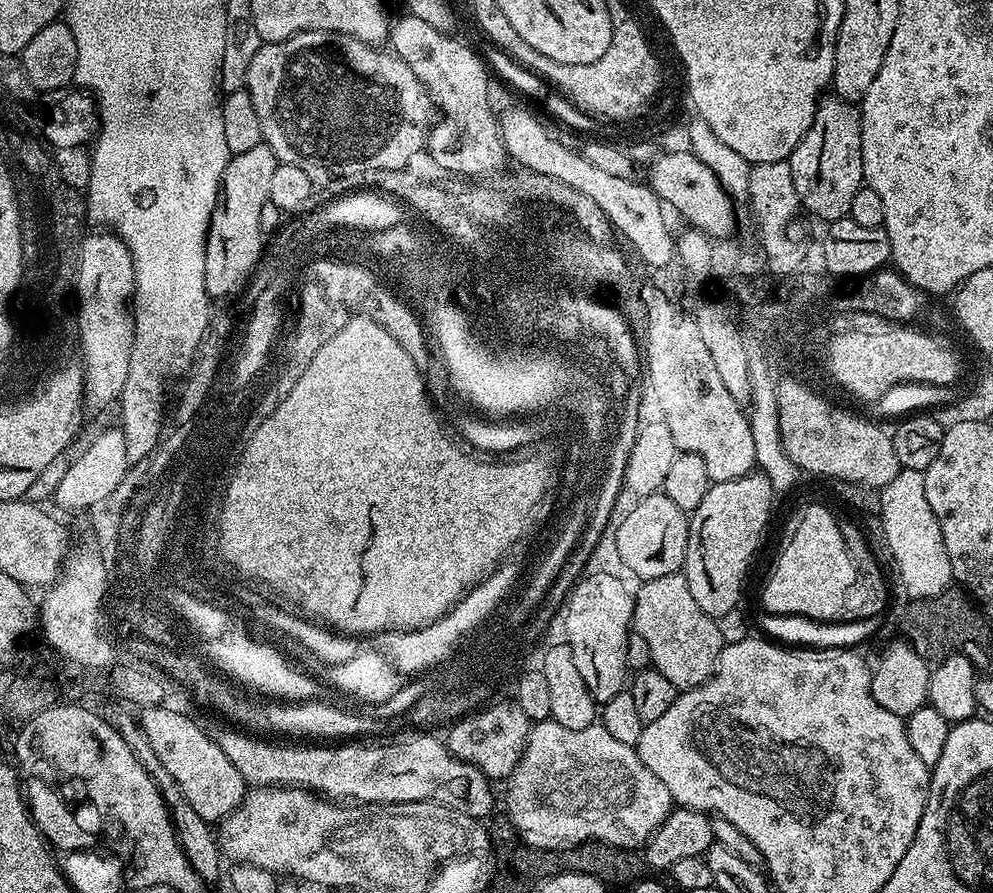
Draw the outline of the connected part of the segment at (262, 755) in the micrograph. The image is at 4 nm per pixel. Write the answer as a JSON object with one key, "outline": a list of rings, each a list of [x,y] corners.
{"outline":[[[224,726],[220,733],[214,736],[217,746],[222,750],[222,754],[226,754],[226,758],[230,758],[230,762],[234,762],[234,766],[238,766],[238,774],[242,774],[245,785],[252,788],[271,788],[273,786],[283,786],[285,788],[307,788],[309,792],[317,793],[333,802],[355,802],[357,804],[397,804],[398,802],[422,802],[423,800],[436,800],[439,804],[450,806],[459,812],[465,812],[467,816],[484,818],[484,815],[492,808],[492,788],[493,781],[487,776],[483,776],[474,766],[470,766],[466,762],[462,762],[457,756],[452,755],[452,751],[443,739],[440,740],[436,736],[412,736],[408,740],[408,744],[404,740],[400,740],[397,744],[356,744],[360,742],[340,742],[335,746],[312,746],[316,748],[287,748],[284,744],[271,744],[271,739],[257,738],[255,735],[249,734],[244,730],[237,730],[232,726]]]}

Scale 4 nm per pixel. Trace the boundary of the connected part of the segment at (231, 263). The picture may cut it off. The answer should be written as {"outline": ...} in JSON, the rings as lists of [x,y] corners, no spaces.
{"outline":[[[261,143],[246,154],[232,156],[228,161],[224,177],[220,180],[220,194],[216,198],[216,205],[210,218],[208,237],[206,238],[206,266],[204,267],[204,281],[209,297],[228,298],[231,292],[236,292],[249,283],[250,277],[256,271],[257,264],[266,247],[266,234],[262,230],[262,206],[266,206],[270,194],[270,181],[273,176],[273,151],[270,146]]]}

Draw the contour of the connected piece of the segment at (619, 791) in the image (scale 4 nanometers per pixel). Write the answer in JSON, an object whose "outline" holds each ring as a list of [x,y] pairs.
{"outline":[[[551,718],[533,723],[522,758],[507,777],[507,784],[504,804],[508,807],[508,820],[520,831],[525,845],[547,846],[548,840],[580,840],[580,836],[585,836],[636,850],[647,844],[674,807],[670,790],[646,767],[635,747],[617,742],[599,722],[586,726],[586,730],[566,730],[566,726],[558,726]]]}

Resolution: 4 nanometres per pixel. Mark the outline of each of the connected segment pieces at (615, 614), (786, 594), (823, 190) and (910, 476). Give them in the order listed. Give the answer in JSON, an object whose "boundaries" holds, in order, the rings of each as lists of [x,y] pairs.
{"boundaries":[[[[608,572],[585,575],[576,581],[563,613],[566,642],[574,654],[578,674],[586,682],[586,690],[595,698],[597,705],[604,705],[614,694],[625,691],[630,669],[626,662],[626,642],[632,628],[633,593],[616,576]]],[[[804,504],[788,521],[784,524],[784,537],[780,540],[780,553],[776,556],[776,561],[772,564],[772,573],[768,576],[768,581],[764,584],[764,593],[761,594],[760,600],[764,603],[763,611],[774,615],[782,616],[804,616],[806,619],[818,621],[835,621],[837,617],[843,613],[844,601],[848,599],[848,591],[854,582],[856,571],[850,562],[850,554],[846,550],[846,542],[842,538],[842,530],[840,529],[840,520],[830,509],[824,504]]],[[[835,94],[821,95],[816,101],[816,113],[814,122],[810,122],[810,130],[806,130],[802,142],[794,146],[787,160],[800,208],[823,222],[845,219],[854,194],[858,194],[864,184],[859,107],[853,101],[843,100]]],[[[905,468],[896,475],[894,482],[879,489],[879,493],[878,519],[884,523],[884,540],[909,597],[921,600],[949,591],[953,583],[952,567],[942,542],[938,518],[934,518],[934,510],[930,510],[930,502],[926,502],[923,472]]]]}

